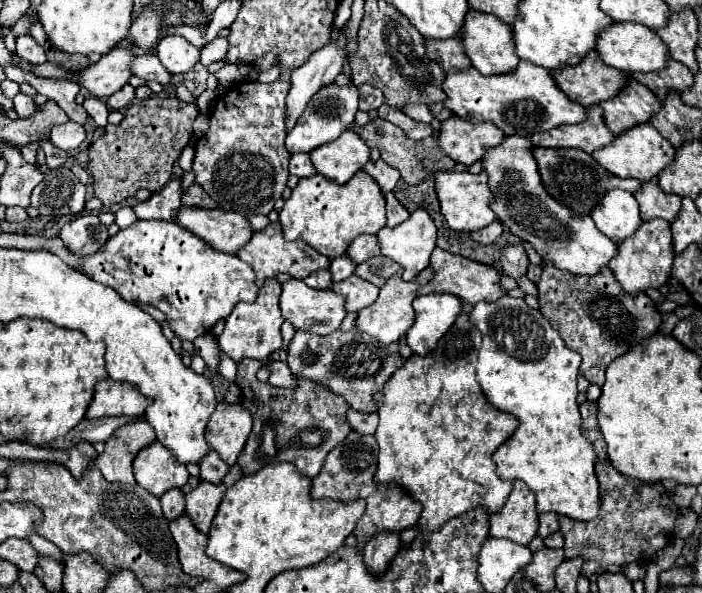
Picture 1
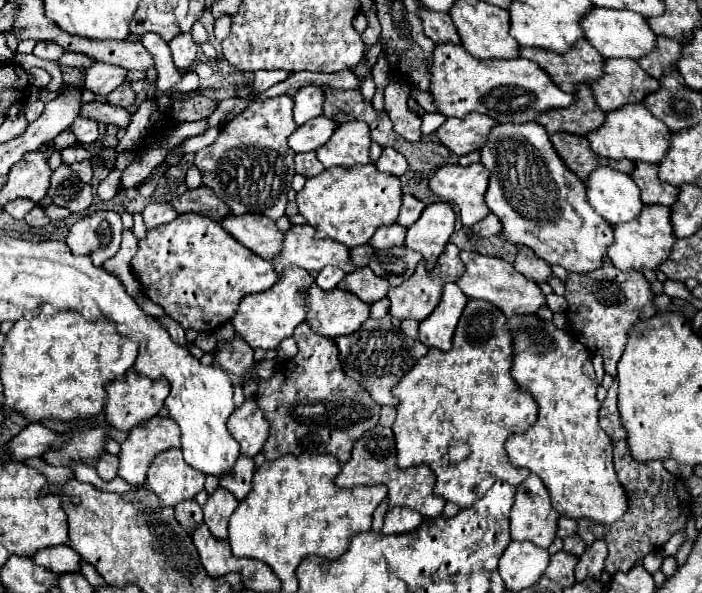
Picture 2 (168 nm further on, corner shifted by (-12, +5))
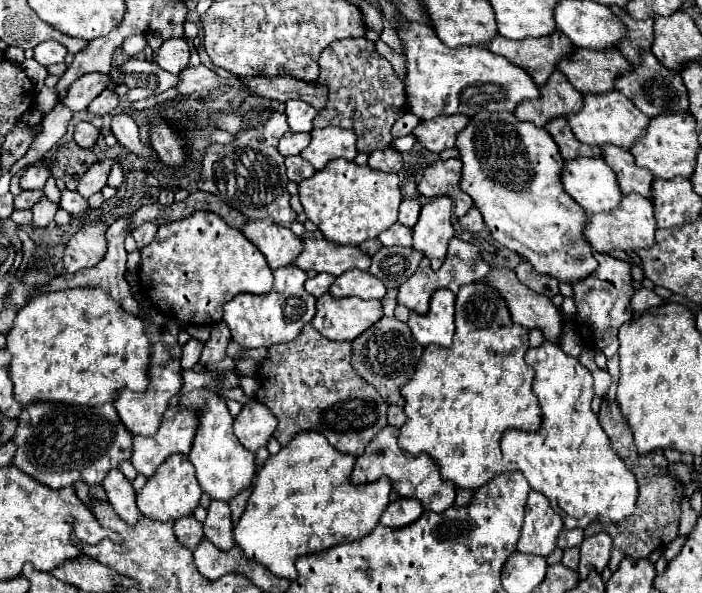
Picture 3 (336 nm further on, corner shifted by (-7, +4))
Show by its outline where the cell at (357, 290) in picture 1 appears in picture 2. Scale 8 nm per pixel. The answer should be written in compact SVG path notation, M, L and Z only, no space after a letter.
M358 268L352 274L344 276L342 288L356 294L364 302L372 304L388 294L390 284L384 278L378 278L370 268Z

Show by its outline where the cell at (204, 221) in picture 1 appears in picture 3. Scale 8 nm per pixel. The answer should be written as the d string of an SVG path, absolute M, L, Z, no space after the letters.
M251 219L241 227L241 233L265 255L273 271L291 265L291 259L301 251L299 237L273 219Z

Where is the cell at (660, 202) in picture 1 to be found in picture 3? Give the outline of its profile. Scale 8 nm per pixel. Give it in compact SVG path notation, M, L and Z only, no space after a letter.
M603 147L603 159L605 163L615 169L617 181L623 187L623 193L639 193L647 199L653 199L653 175L635 165L635 157L629 151L623 151L619 147Z

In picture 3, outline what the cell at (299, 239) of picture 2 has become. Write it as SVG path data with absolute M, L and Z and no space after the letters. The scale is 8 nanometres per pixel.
M305 231L301 235L301 241L303 241L303 251L293 261L293 265L301 267L303 271L315 269L317 273L325 271L337 277L349 269L365 269L365 271L369 269L371 257L361 255L359 247L345 247L345 245L329 243L323 239L319 231L315 233Z

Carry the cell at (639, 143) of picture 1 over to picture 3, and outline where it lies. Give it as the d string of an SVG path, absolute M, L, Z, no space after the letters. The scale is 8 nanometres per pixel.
M611 91L611 93L605 93L601 97L597 95L587 95L583 99L583 109L571 117L567 117L569 125L571 125L571 131L575 133L575 137L585 143L585 145L597 145L597 147L603 147L603 145L617 145L625 151L629 151L647 131L649 127L649 117L643 115L623 93L619 91Z

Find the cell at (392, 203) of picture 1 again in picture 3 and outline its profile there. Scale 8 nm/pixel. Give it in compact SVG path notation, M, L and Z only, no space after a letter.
M403 199L399 207L399 223L403 223L405 227L413 227L413 223L419 217L419 211L421 211L421 205L415 199Z

